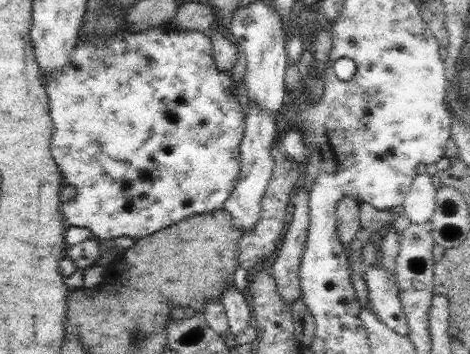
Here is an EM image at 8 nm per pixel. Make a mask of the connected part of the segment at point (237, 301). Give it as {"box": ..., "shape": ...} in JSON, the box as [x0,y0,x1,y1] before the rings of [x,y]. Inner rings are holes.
{"box":[220,282,253,336],"shape":[[[231,282],[230,287],[222,293],[220,298],[225,308],[229,330],[235,336],[253,323],[247,295],[242,293],[234,282]]]}

